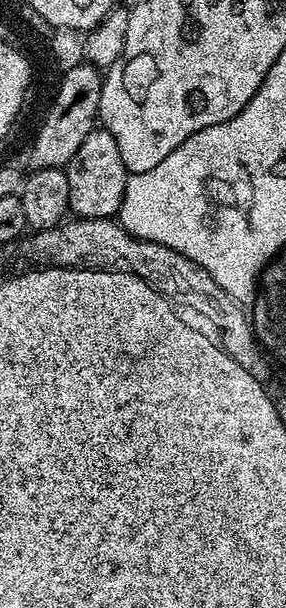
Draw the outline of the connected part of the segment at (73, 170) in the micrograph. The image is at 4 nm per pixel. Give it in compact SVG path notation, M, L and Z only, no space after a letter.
M96 128L89 132L81 148L77 148L77 156L73 156L65 169L69 180L70 213L75 218L115 218L118 215L129 175L121 160L121 148L117 148L117 140L113 140L109 131Z

